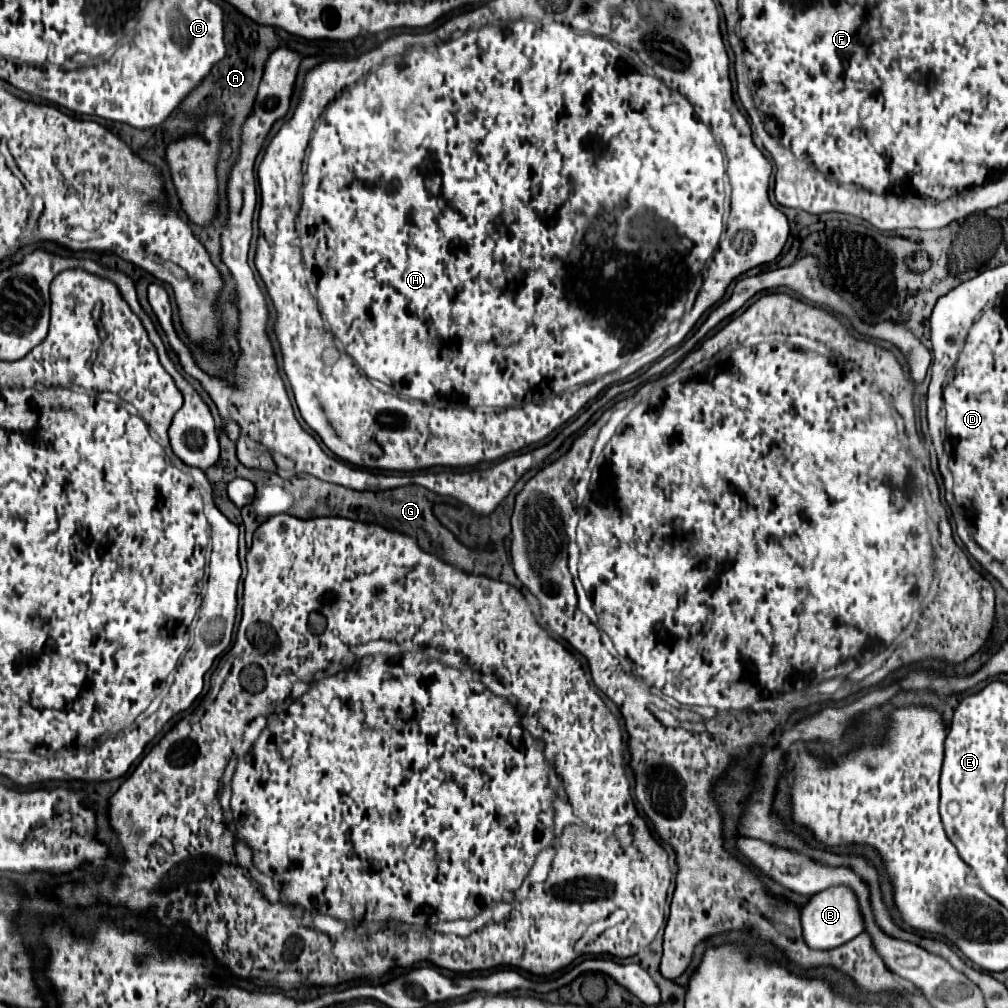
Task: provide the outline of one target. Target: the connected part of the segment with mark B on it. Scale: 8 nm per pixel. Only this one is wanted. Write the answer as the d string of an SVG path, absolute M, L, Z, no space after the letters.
M836 886L830 890L824 890L808 900L808 904L802 906L800 910L800 922L802 922L802 936L804 942L812 950L832 950L836 946L842 946L862 934L862 916L858 912L858 902L852 894L850 888L846 886Z

